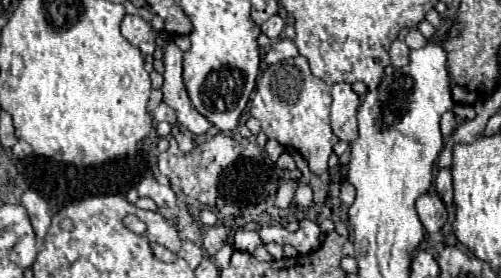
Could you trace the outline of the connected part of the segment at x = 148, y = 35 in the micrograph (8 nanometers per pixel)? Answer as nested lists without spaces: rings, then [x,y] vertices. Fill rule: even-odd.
[[[126,16],[122,20],[122,36],[136,46],[142,54],[152,54],[154,52],[154,30],[152,26],[142,20],[140,16]]]

